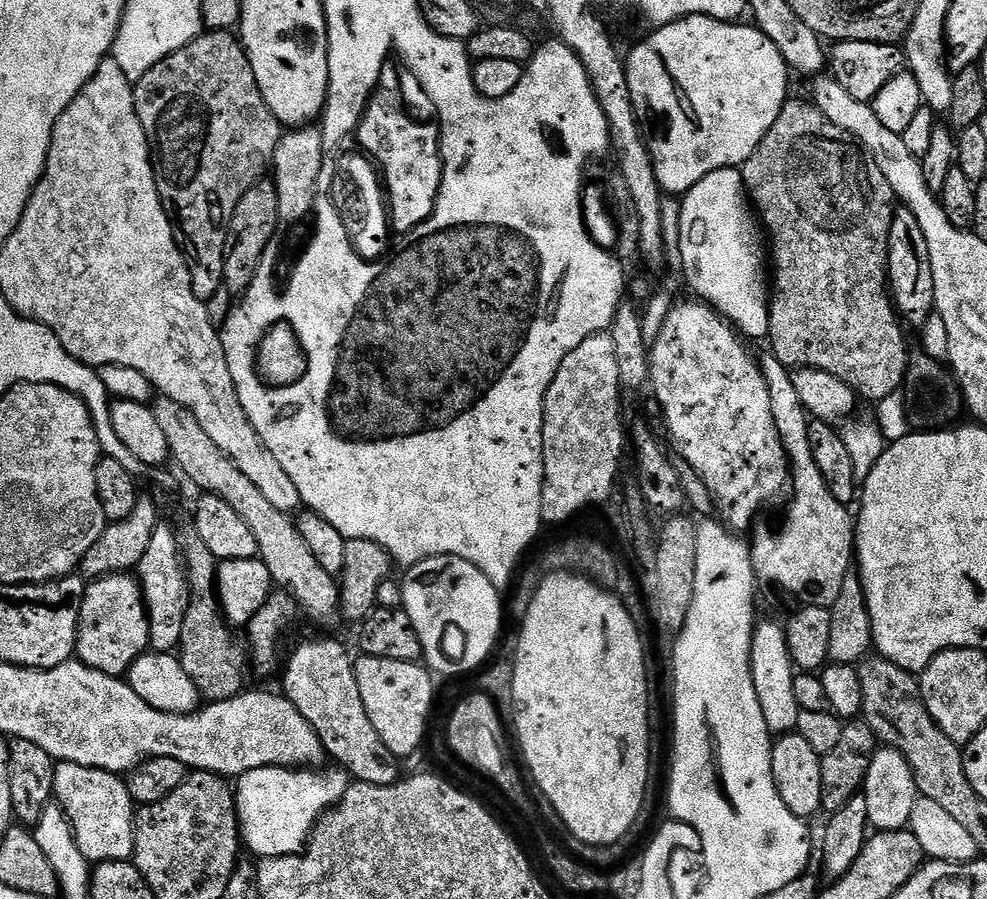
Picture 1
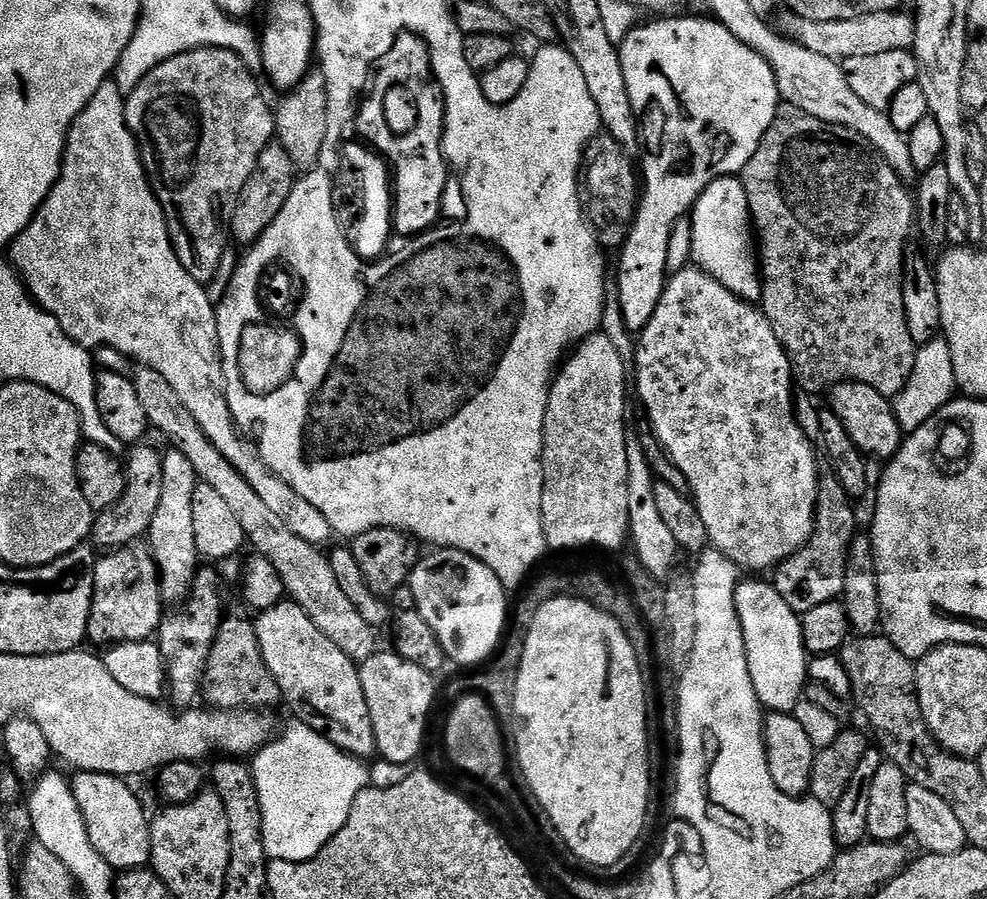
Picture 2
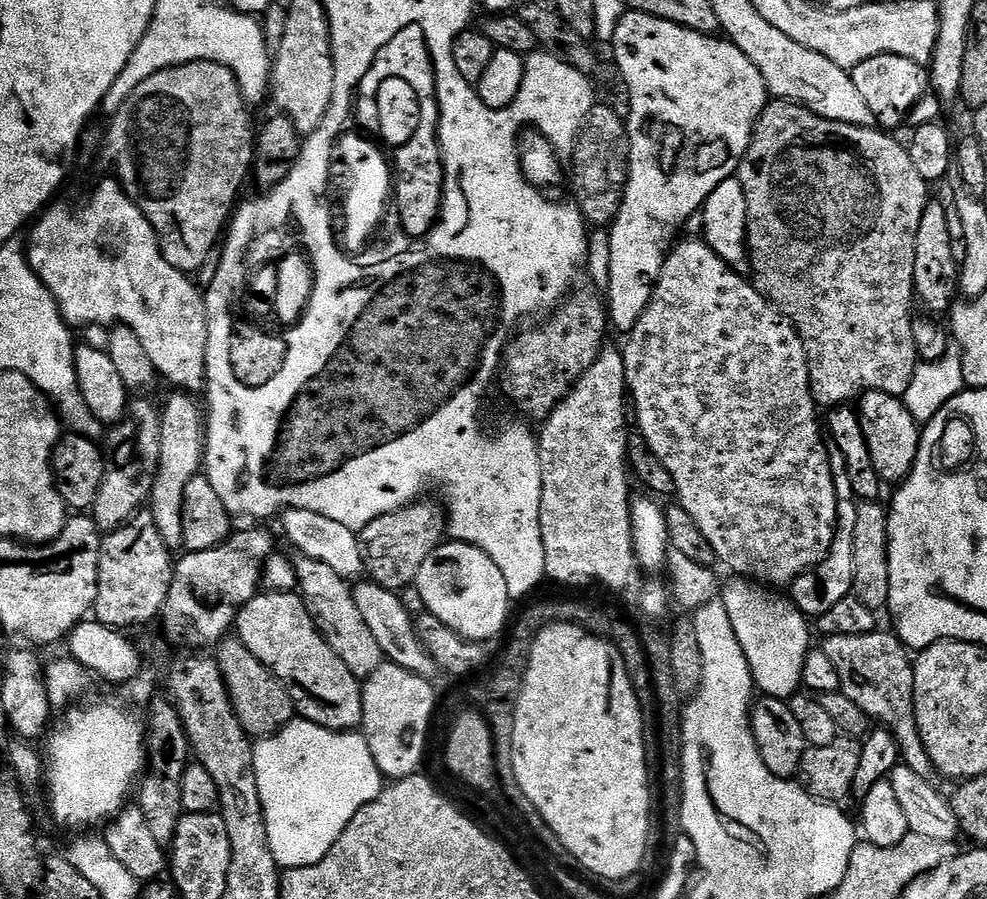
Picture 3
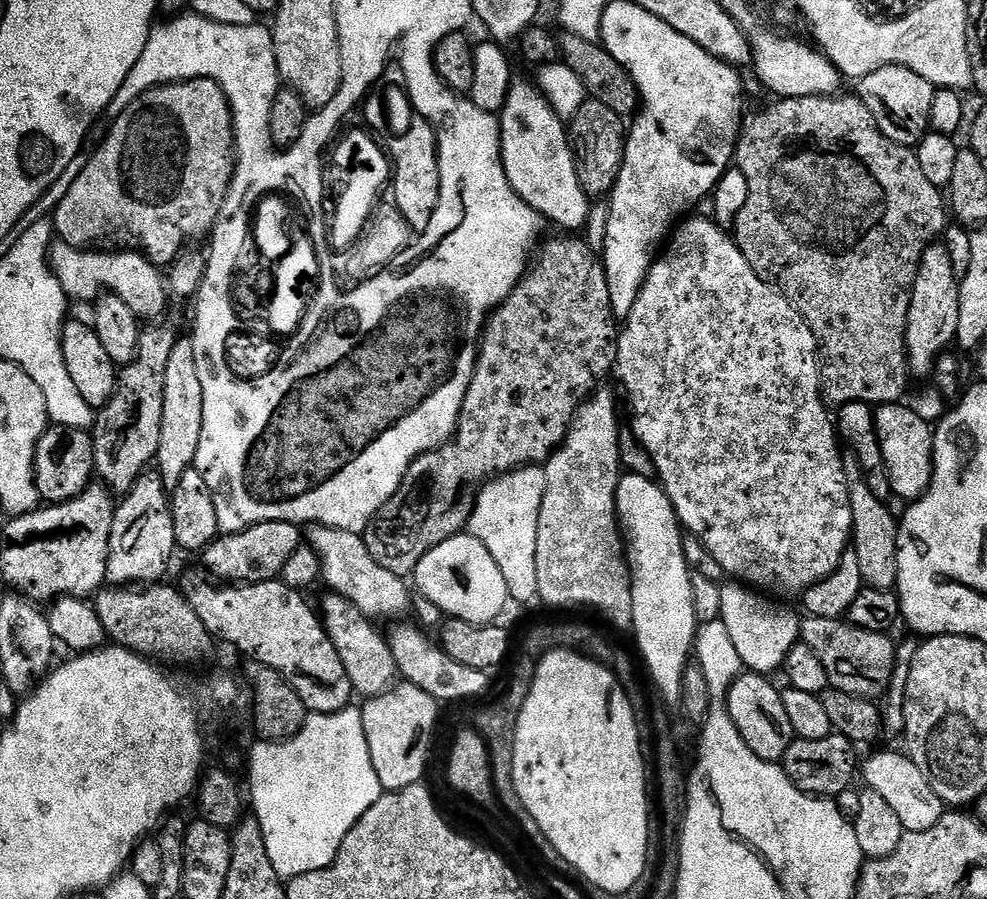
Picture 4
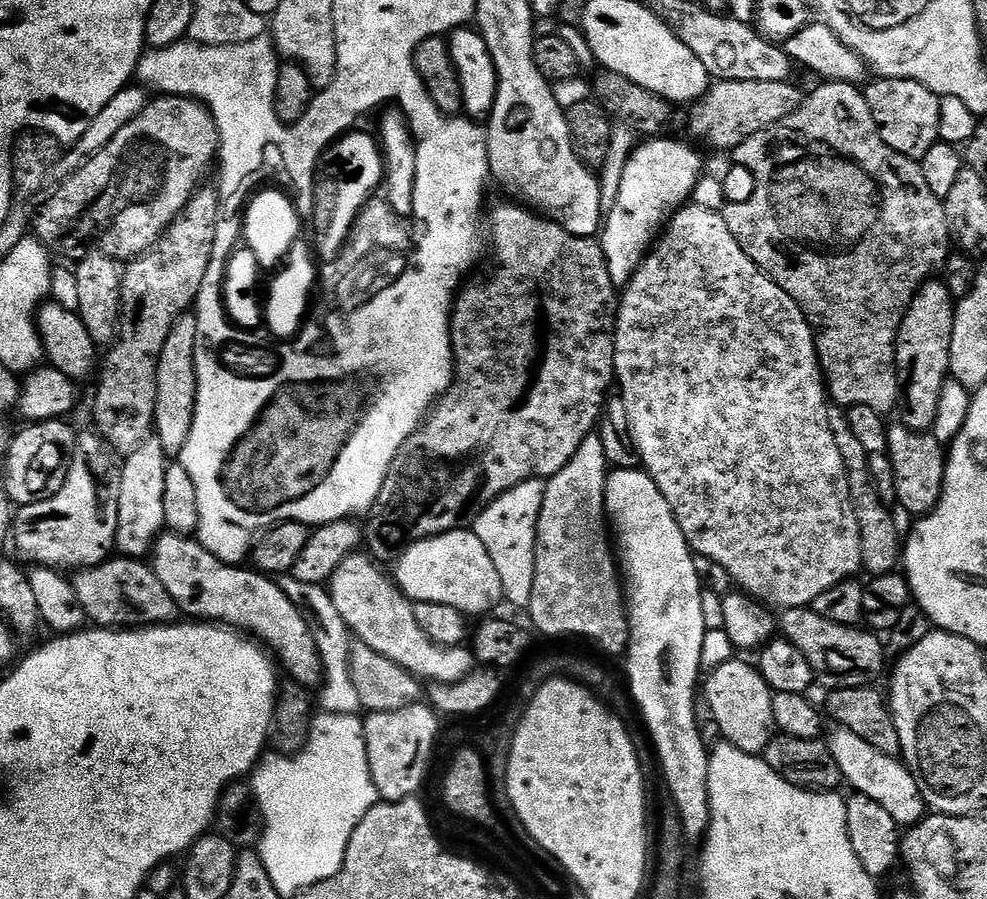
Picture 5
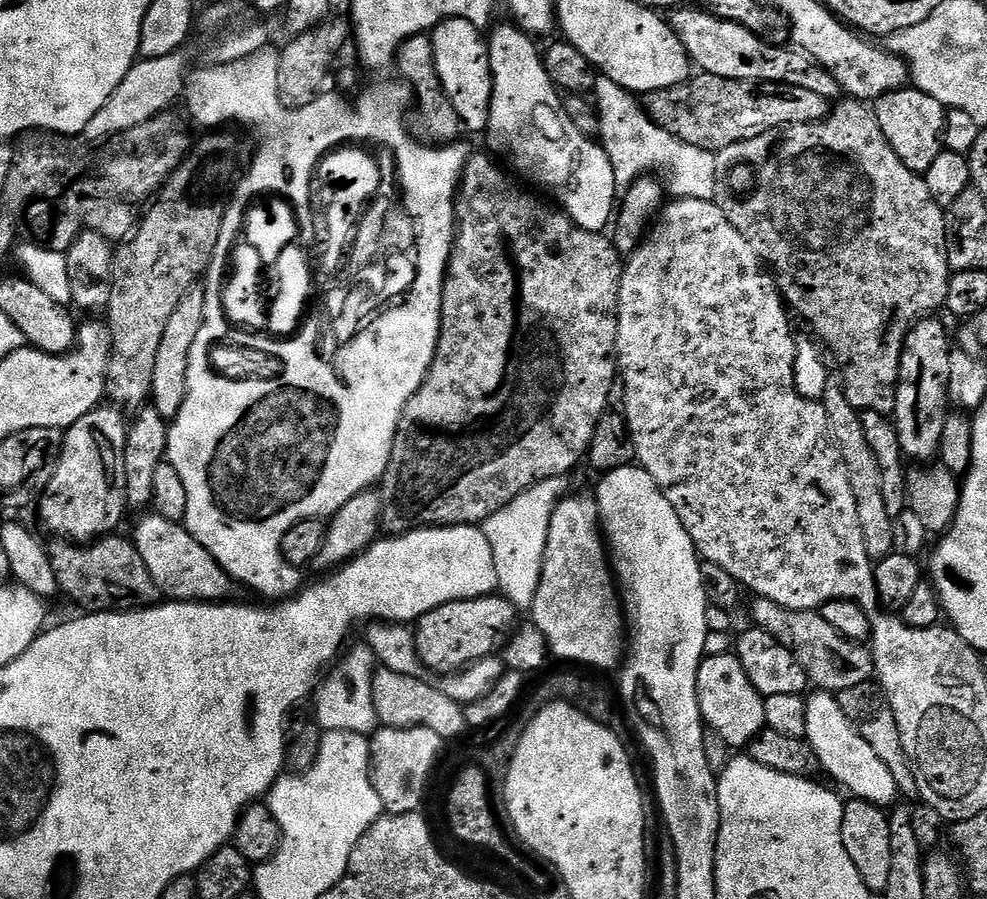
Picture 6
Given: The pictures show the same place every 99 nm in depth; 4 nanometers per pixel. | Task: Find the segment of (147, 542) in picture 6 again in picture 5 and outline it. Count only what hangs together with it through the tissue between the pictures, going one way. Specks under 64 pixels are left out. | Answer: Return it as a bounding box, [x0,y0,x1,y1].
[150,534,324,690]

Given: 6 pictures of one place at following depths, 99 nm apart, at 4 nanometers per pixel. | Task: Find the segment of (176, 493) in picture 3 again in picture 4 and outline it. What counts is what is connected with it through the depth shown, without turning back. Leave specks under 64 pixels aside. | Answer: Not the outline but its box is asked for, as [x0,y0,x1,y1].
[154,338,202,478]

